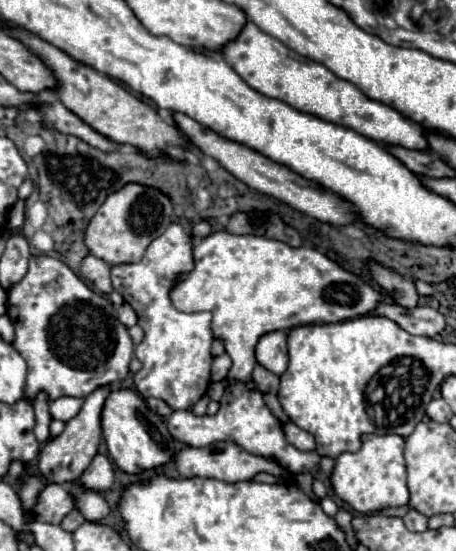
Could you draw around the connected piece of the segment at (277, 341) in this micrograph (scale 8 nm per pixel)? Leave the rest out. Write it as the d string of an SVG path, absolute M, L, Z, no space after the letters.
M281 330L267 332L259 338L255 346L257 362L263 364L267 370L275 372L277 376L287 370L287 334Z

